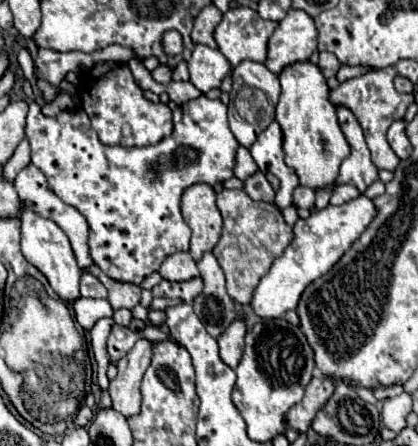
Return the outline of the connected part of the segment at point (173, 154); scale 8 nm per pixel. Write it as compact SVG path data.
M204 94L196 100L184 102L174 110L174 132L154 146L122 148L104 146L98 140L96 130L90 126L90 118L82 108L60 112L54 118L46 118L36 102L30 104L26 118L26 136L32 146L32 164L46 176L50 190L66 204L74 206L90 226L90 254L94 264L112 280L140 284L152 272L158 272L162 262L174 252L188 252L190 228L180 214L180 196L192 184L206 182L214 186L234 176L234 156L238 140L228 128L226 106L220 100L210 100Z

